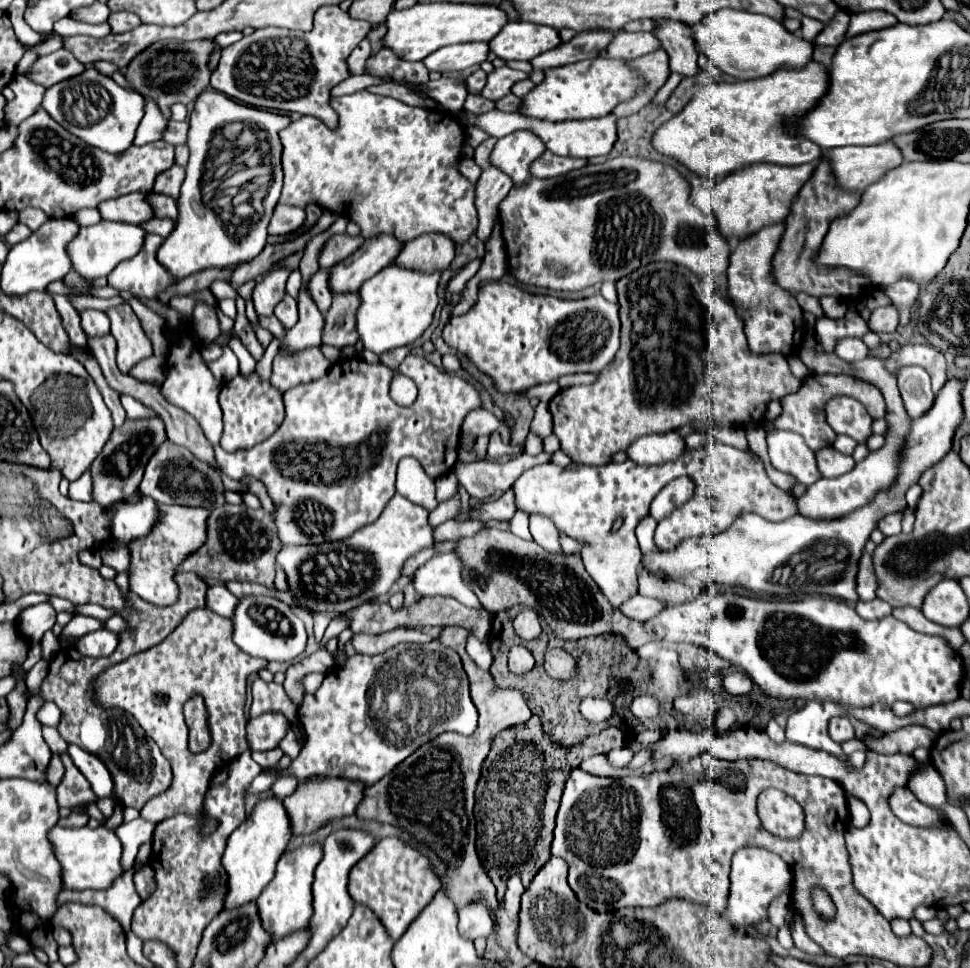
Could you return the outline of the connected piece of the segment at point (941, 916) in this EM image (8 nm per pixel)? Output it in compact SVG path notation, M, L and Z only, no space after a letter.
M937 910L937 918L925 922L925 924L923 924L923 930L929 932L929 934L935 934L935 936L937 936L937 934L943 934L943 932L945 932L945 928L943 928L945 920L947 920L947 912L945 912L945 910Z

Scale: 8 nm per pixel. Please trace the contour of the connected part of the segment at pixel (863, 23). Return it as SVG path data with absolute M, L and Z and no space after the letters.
M859 12L851 16L847 38L853 38L865 32L873 32L873 30L883 30L895 24L897 24L897 18L889 16L889 12Z

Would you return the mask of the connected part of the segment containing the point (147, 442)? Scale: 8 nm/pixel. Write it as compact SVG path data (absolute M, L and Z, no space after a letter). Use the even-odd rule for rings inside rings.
M159 416L153 418L143 418L143 420L125 420L123 426L113 428L111 438L107 440L103 452L97 456L97 460L91 464L91 474L93 474L93 496L95 502L107 508L109 504L117 500L127 500L131 498L143 478L145 466L149 458L157 452L157 448L167 440L165 434L165 424Z

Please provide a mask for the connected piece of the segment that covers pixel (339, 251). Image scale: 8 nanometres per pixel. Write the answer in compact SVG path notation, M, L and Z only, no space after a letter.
M335 234L331 236L319 254L319 268L333 268L347 256L351 256L361 244L365 242L363 236L347 236L347 234Z

